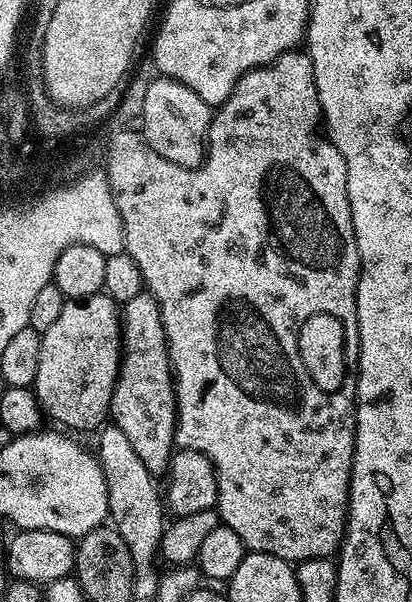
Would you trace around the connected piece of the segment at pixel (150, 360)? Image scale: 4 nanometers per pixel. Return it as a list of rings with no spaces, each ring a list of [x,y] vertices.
[[[147,290],[122,304],[122,358],[108,410],[111,422],[118,429],[122,429],[124,436],[130,440],[134,453],[142,457],[142,465],[146,465],[152,475],[163,476],[168,470],[176,441],[176,385],[158,301],[154,301],[154,297]]]

